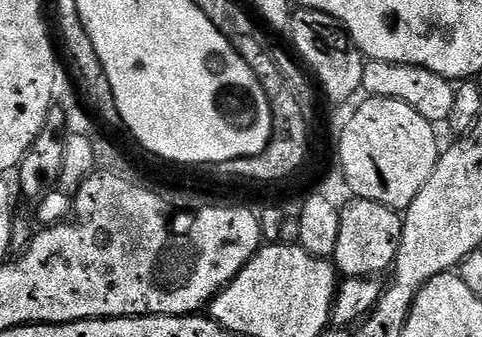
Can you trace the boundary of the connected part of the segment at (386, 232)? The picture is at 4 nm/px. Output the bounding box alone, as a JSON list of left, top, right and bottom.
[333,199,403,277]

